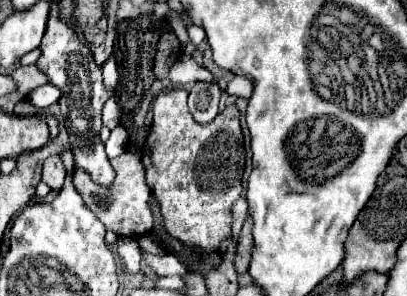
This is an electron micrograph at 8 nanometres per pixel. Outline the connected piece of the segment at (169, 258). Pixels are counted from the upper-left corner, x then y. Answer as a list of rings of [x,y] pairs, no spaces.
[[[142,253],[144,261],[162,277],[162,275],[184,275],[186,267],[174,257],[174,255],[162,255],[162,257],[154,257],[148,253]]]

